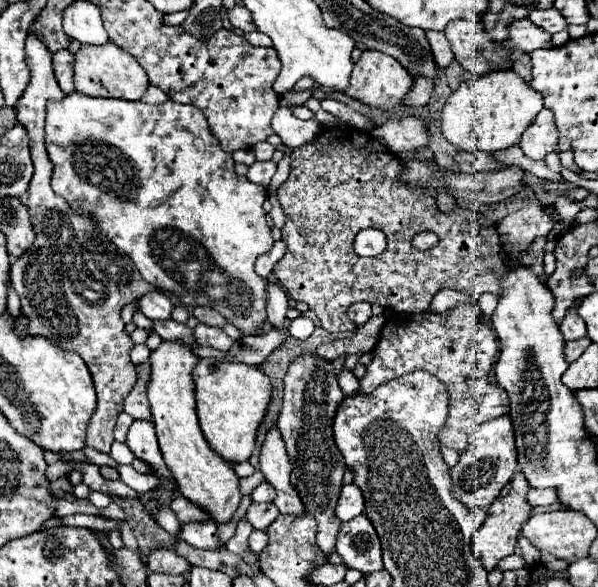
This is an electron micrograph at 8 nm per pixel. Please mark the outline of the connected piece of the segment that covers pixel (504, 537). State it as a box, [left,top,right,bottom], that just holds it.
[472,472,532,570]

